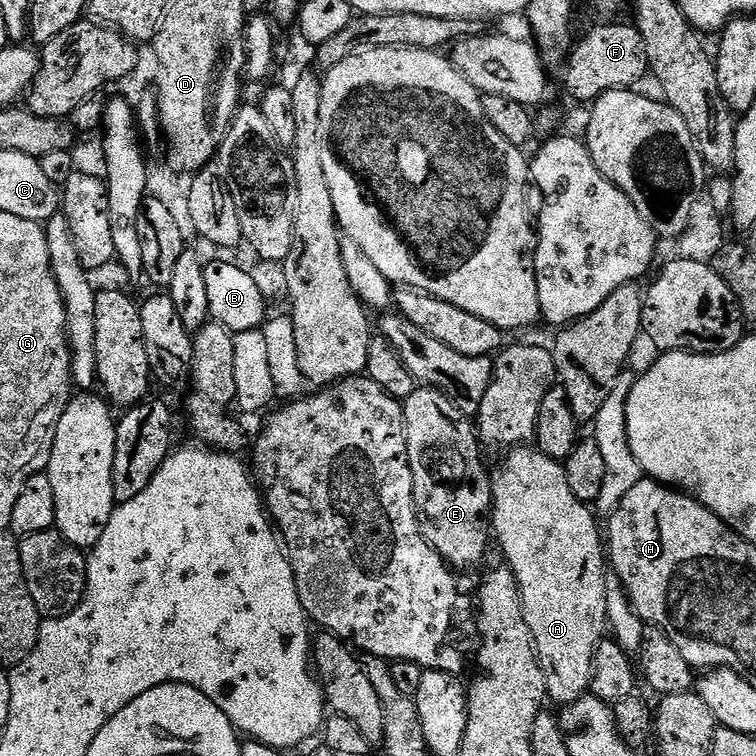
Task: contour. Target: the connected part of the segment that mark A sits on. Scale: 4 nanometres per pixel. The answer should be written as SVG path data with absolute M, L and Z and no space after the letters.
M517 446L507 453L508 456L500 464L496 477L490 480L490 528L494 533L494 540L500 543L504 551L506 567L514 574L514 578L520 587L520 601L526 618L526 626L530 626L530 634L534 638L536 653L540 659L540 665L546 678L548 687L548 700L551 703L567 706L576 700L582 699L592 687L592 667L594 666L594 654L600 641L605 639L608 628L608 611L606 610L606 578L609 569L606 567L606 540L602 535L602 528L596 525L597 513L589 505L574 498L574 490L570 490L570 478L566 478L566 470L563 463L546 454L542 454L532 446Z

